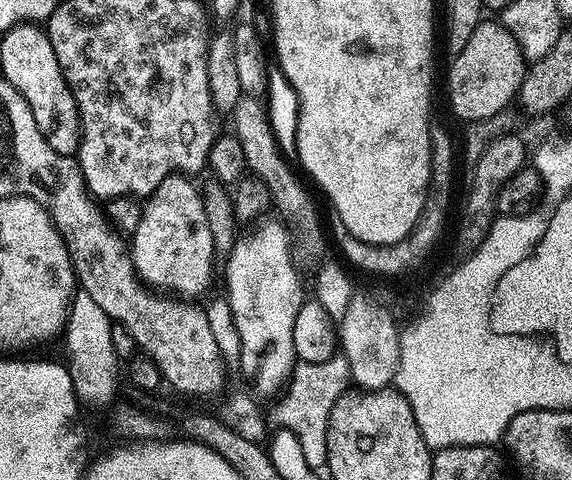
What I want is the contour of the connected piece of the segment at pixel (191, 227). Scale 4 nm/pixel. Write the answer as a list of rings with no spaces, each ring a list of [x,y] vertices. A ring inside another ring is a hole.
[[[184,174],[168,176],[160,183],[158,190],[143,201],[140,209],[138,226],[130,233],[130,255],[132,265],[136,267],[136,275],[149,289],[160,294],[171,294],[184,302],[195,301],[212,284],[212,263],[216,260],[218,249],[210,222],[206,222],[204,197],[201,189],[191,184],[189,177]]]

